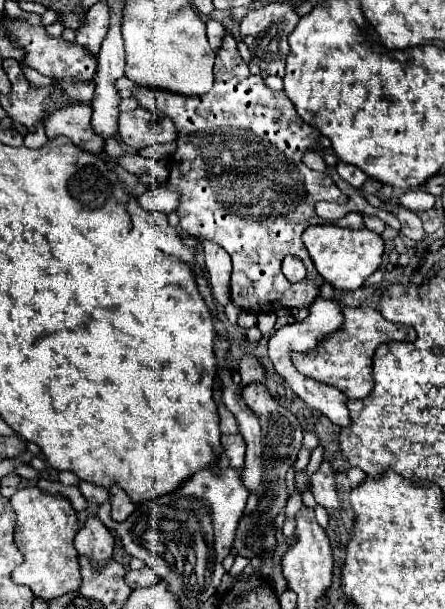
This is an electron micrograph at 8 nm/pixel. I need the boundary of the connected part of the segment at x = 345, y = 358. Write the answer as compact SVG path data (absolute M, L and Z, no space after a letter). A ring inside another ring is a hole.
M347 307L345 325L331 333L319 347L307 353L293 353L291 361L299 373L319 383L337 387L349 399L363 399L373 391L373 353L381 343L387 341L415 341L415 331L407 325L387 321L377 309L371 307ZM411 329L411 333L409 333Z

